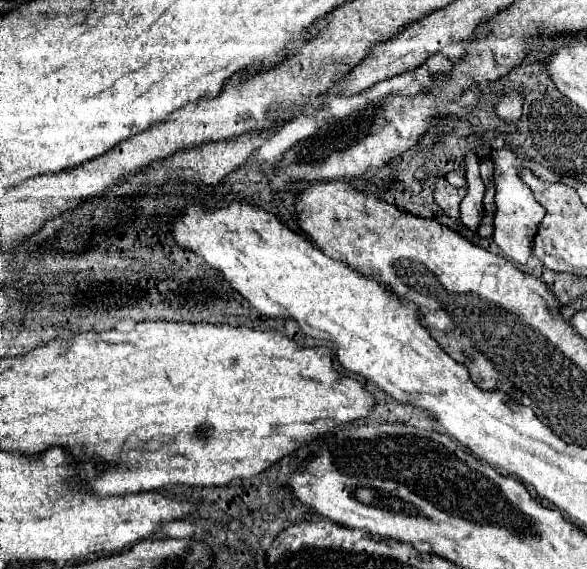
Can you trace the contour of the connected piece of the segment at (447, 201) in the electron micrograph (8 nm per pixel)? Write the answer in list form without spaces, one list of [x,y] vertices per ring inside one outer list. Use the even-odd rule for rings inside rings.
[[[436,176],[434,182],[434,202],[454,220],[460,222],[460,202],[466,196],[466,188],[454,188],[444,176]]]

